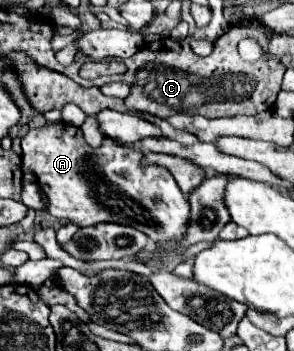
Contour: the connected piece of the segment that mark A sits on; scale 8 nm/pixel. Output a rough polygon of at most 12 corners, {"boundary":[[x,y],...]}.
{"boundary":[[28,130],[22,166],[52,216],[186,238],[190,204],[140,148]]}

